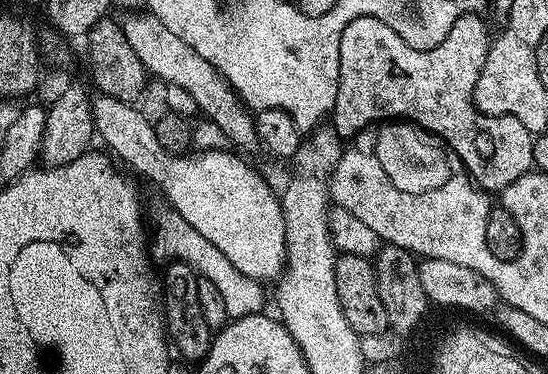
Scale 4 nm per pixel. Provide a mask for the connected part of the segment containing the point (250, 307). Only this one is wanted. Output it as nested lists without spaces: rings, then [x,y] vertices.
[[[158,200],[148,207],[147,216],[151,218],[153,232],[149,237],[150,259],[156,263],[164,263],[166,260],[179,259],[191,266],[198,275],[207,281],[215,283],[222,295],[223,304],[227,308],[230,319],[254,316],[264,311],[265,292],[264,285],[255,279],[239,272],[235,266],[203,234],[190,227],[183,216],[175,211],[163,200]]]

